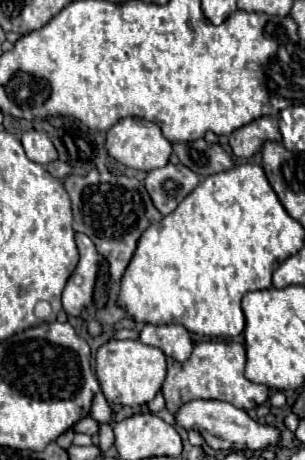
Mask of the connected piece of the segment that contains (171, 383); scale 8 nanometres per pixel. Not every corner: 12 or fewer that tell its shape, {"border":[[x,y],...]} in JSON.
{"border":[[204,340],[167,359],[161,389],[175,413],[191,399],[253,409],[269,389],[245,377],[245,347]]}

